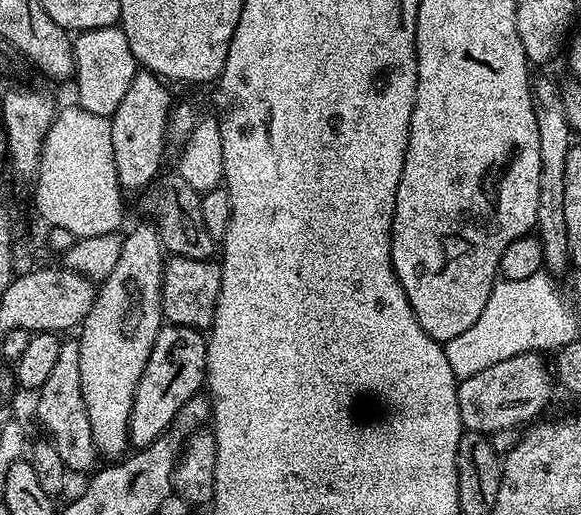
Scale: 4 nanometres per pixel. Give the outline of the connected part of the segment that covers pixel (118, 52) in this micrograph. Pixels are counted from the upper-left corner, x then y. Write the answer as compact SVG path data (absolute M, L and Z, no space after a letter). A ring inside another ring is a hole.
M117 25L80 32L73 42L73 61L78 106L96 116L111 117L139 70L125 32Z

